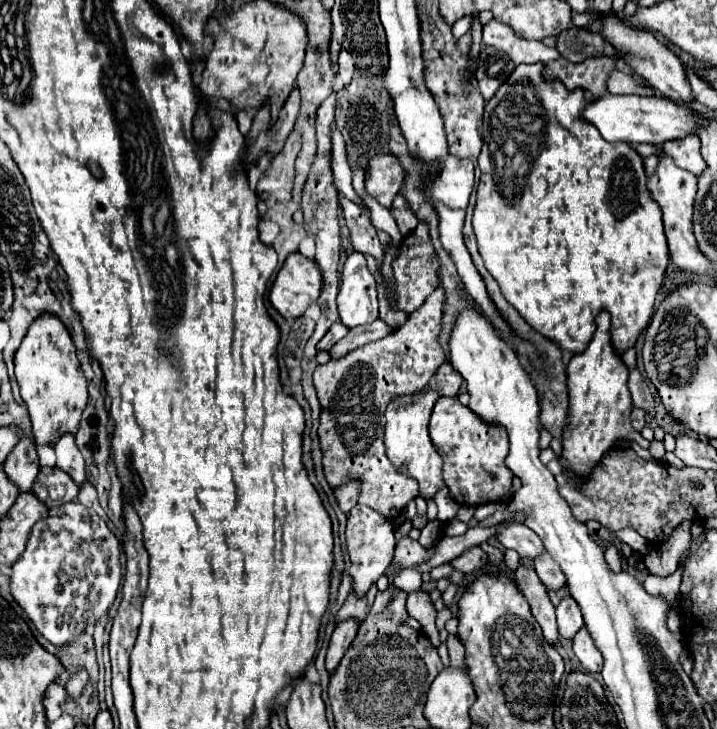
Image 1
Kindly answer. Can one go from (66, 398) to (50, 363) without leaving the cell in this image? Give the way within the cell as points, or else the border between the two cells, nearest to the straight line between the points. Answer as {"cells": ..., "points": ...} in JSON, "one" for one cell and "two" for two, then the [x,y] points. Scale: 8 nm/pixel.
{"cells":"one","points":[[56,381]]}

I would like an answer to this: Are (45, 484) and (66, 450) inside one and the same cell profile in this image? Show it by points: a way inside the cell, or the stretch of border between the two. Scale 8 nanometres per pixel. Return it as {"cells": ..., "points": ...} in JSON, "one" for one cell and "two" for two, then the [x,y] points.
{"cells":"two","points":[[57,465],[57,468],[60,468],[61,470],[67,472],[67,474],[71,476],[71,478],[75,480],[75,482],[79,484],[80,487]]}

